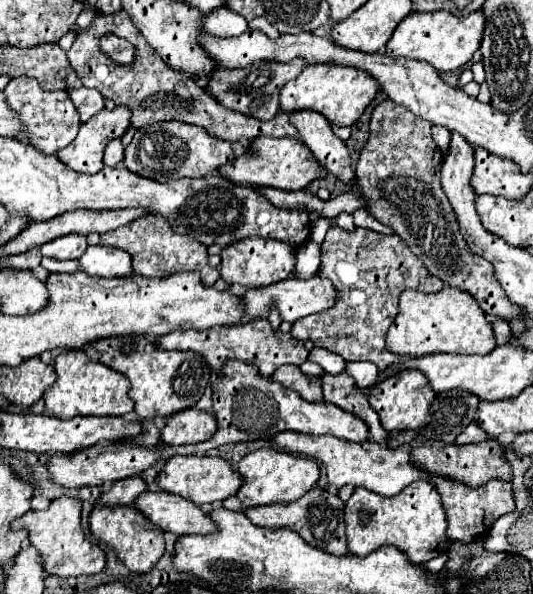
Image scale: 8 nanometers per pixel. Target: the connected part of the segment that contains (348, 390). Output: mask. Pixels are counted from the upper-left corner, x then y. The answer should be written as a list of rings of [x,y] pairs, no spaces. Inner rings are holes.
[[[346,372],[332,376],[332,374],[324,374],[322,376],[322,390],[324,390],[324,400],[332,402],[336,406],[340,406],[342,410],[362,418],[368,428],[370,428],[370,440],[378,442],[378,444],[386,444],[388,432],[382,428],[378,414],[372,410],[372,406],[368,404],[368,398],[364,394],[364,390],[360,390],[354,382],[354,378]]]

